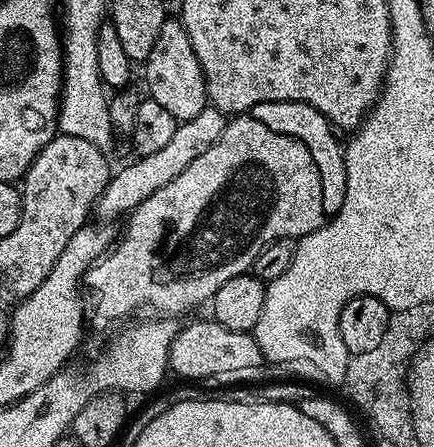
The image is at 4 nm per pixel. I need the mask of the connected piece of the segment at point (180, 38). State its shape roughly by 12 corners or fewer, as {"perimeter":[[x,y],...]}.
{"perimeter":[[169,17],[145,61],[149,98],[176,121],[208,105],[197,53]]}

